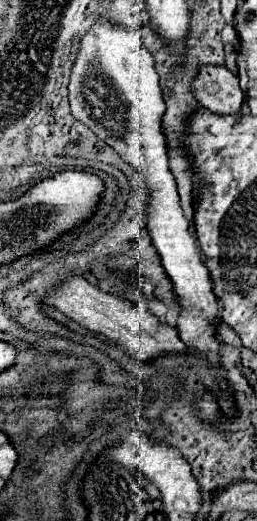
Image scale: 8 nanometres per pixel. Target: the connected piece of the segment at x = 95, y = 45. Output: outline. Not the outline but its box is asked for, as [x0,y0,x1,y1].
[69,17,221,367]

